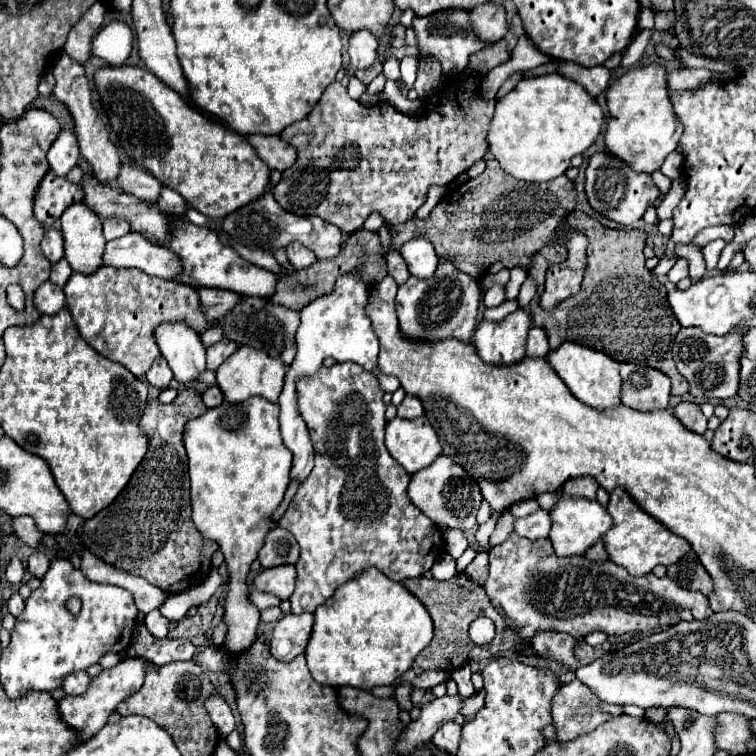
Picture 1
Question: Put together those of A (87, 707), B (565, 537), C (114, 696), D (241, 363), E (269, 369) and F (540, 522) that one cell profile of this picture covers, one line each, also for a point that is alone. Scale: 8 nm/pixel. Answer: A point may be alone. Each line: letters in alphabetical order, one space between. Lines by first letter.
A C
B
D E
F

